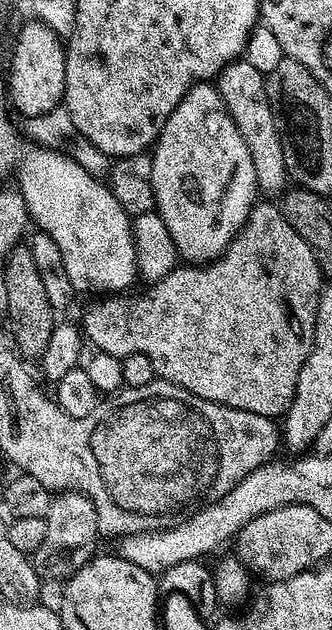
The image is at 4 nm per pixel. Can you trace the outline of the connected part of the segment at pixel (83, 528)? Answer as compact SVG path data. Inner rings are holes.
M62 491L52 496L44 521L45 540L31 556L32 565L42 577L54 575L60 581L68 580L69 576L94 558L93 546L99 538L95 505L91 505L89 498L79 491Z

